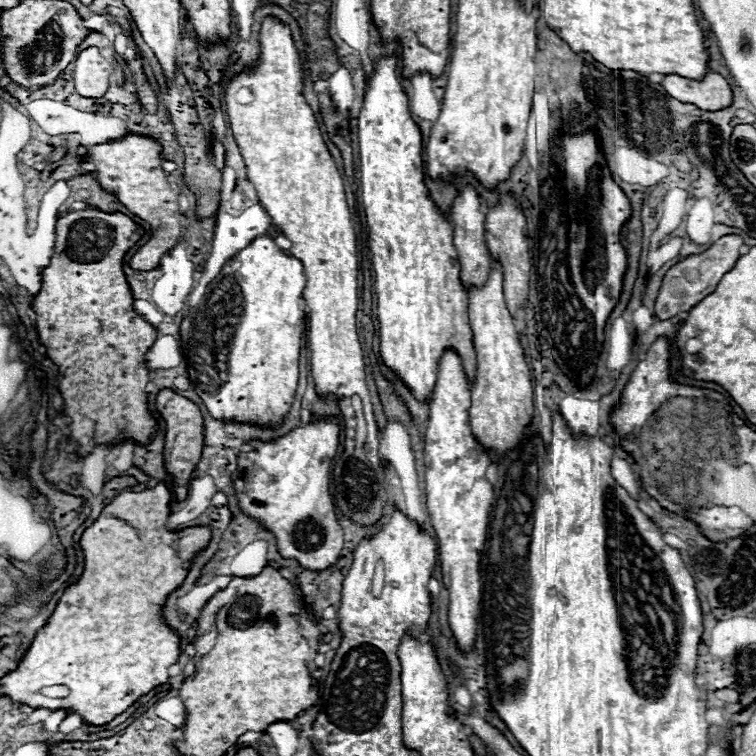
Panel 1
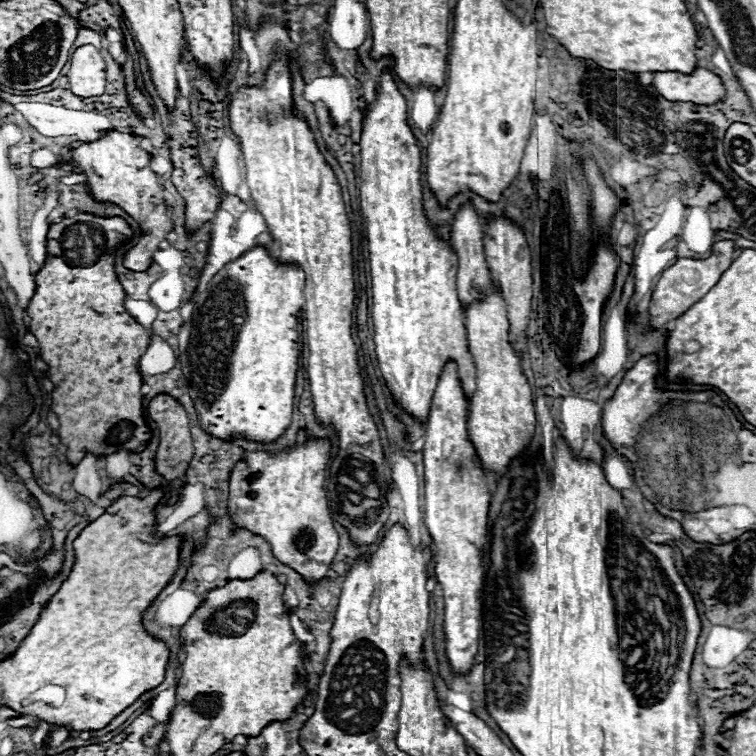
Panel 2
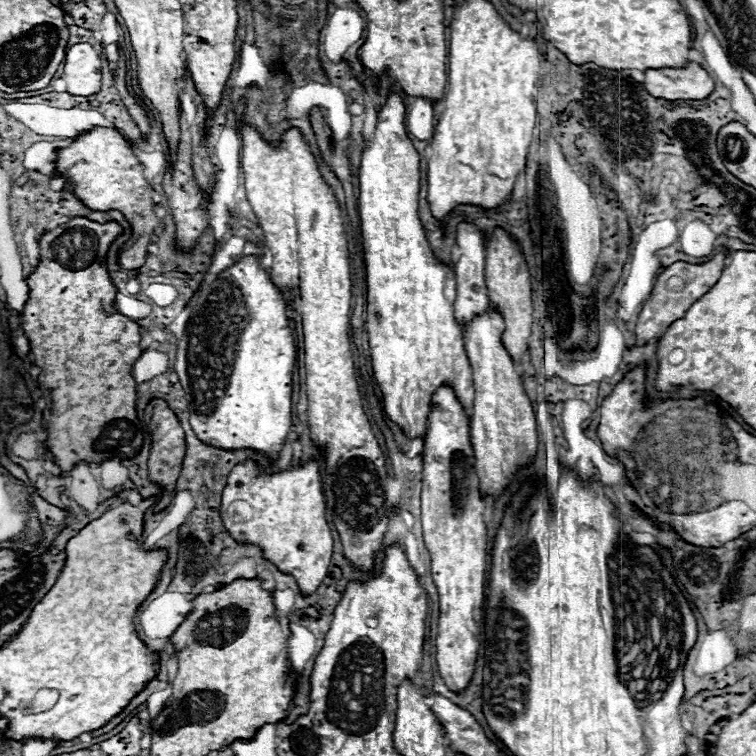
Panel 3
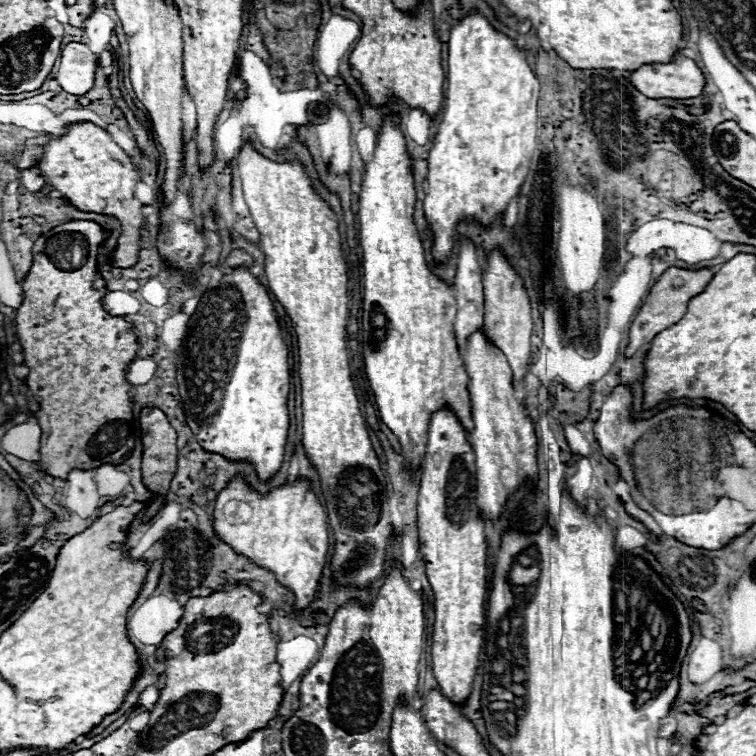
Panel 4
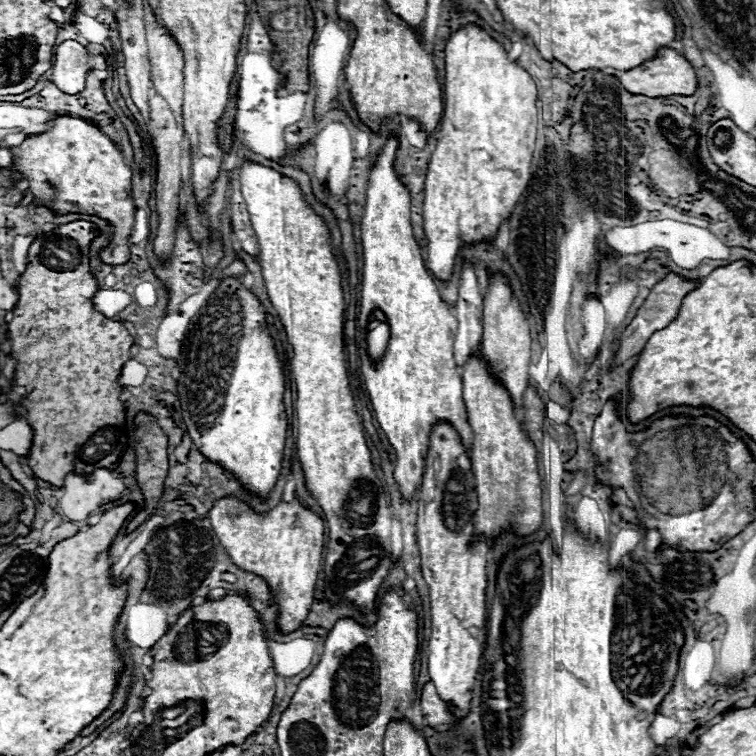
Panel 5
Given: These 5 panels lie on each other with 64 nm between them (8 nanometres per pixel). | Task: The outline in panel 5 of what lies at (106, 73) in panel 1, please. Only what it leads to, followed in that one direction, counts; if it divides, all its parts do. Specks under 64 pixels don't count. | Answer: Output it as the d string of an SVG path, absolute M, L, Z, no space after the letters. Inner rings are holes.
M64 40L54 48L52 82L68 94L78 94L84 90L86 76L90 72L88 50L76 40Z

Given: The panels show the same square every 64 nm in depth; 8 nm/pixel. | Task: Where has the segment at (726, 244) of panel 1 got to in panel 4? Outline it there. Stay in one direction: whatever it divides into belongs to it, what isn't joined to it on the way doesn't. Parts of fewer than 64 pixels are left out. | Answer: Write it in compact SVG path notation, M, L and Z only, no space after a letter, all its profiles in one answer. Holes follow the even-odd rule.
M668 268L668 270L658 278L658 282L652 286L648 298L644 300L642 308L638 310L638 314L636 314L632 326L630 326L630 334L628 334L628 340L630 340L630 342L628 342L628 346L626 346L626 350L624 350L622 354L624 354L626 358L634 356L636 352L644 350L658 332L666 330L666 328L672 326L674 322L678 322L678 320L682 318L682 314L686 312L688 300L690 300L692 296L700 294L700 292L706 288L706 284L710 282L710 278L712 278L712 270L708 270L708 268L696 270L696 272L694 272L694 270L682 270L682 268Z

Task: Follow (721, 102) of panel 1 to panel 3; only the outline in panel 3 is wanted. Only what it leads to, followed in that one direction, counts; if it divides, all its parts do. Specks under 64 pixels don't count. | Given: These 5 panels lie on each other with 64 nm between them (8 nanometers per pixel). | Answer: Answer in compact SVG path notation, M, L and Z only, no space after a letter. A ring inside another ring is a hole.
M688 62L684 68L644 70L642 86L650 96L664 100L702 100L714 90L714 80L700 64Z

